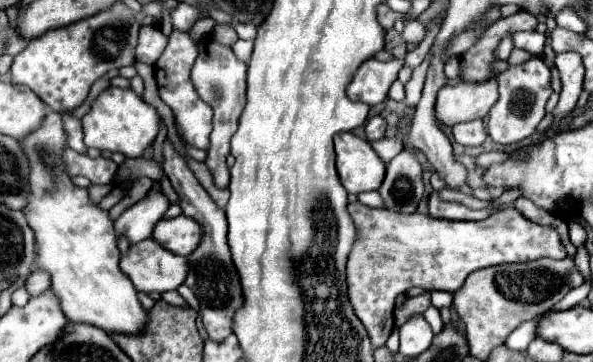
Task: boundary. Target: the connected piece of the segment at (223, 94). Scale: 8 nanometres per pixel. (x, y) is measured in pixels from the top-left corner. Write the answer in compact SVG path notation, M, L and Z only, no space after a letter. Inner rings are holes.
M211 36L197 42L199 56L193 64L193 84L199 92L199 96L213 108L213 132L211 132L211 148L205 160L205 166L211 170L213 180L219 188L225 188L229 184L229 168L225 166L225 158L229 154L229 140L235 134L241 118L241 110L245 108L245 88L247 88L247 64L241 62L229 46L217 44Z

